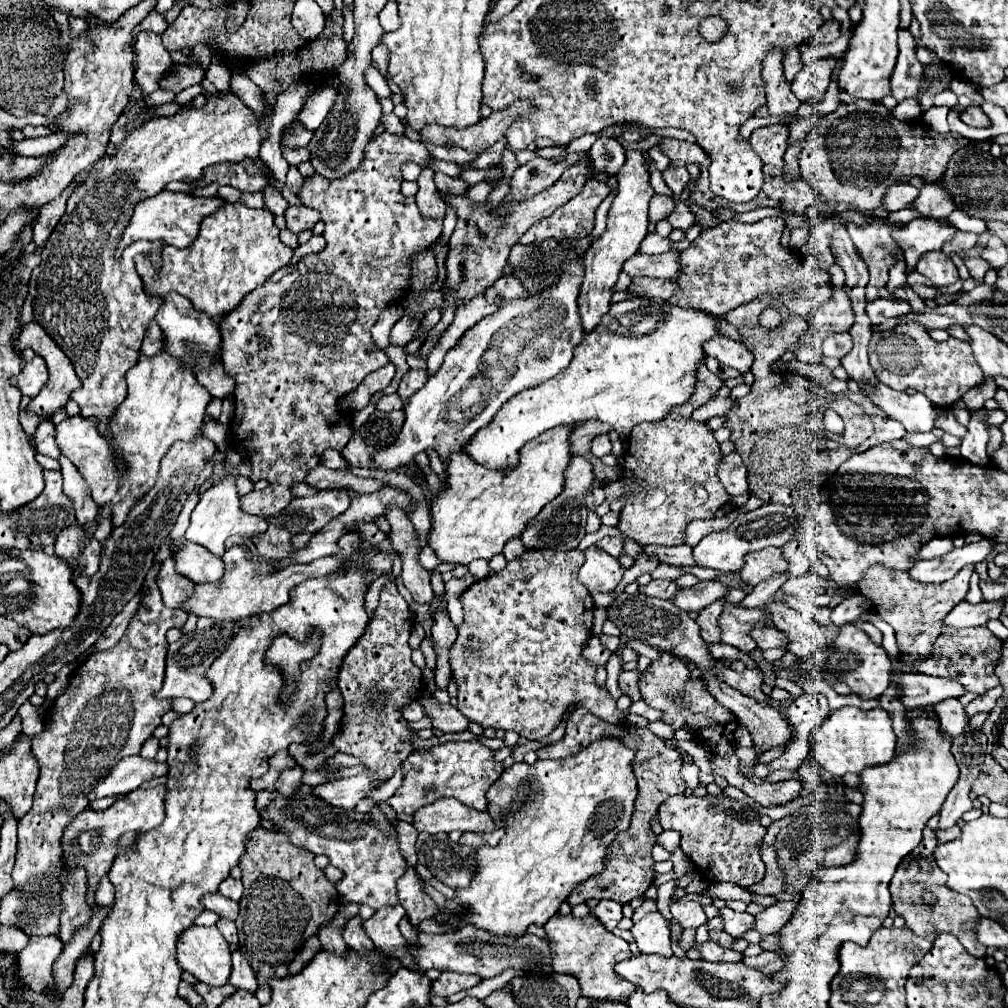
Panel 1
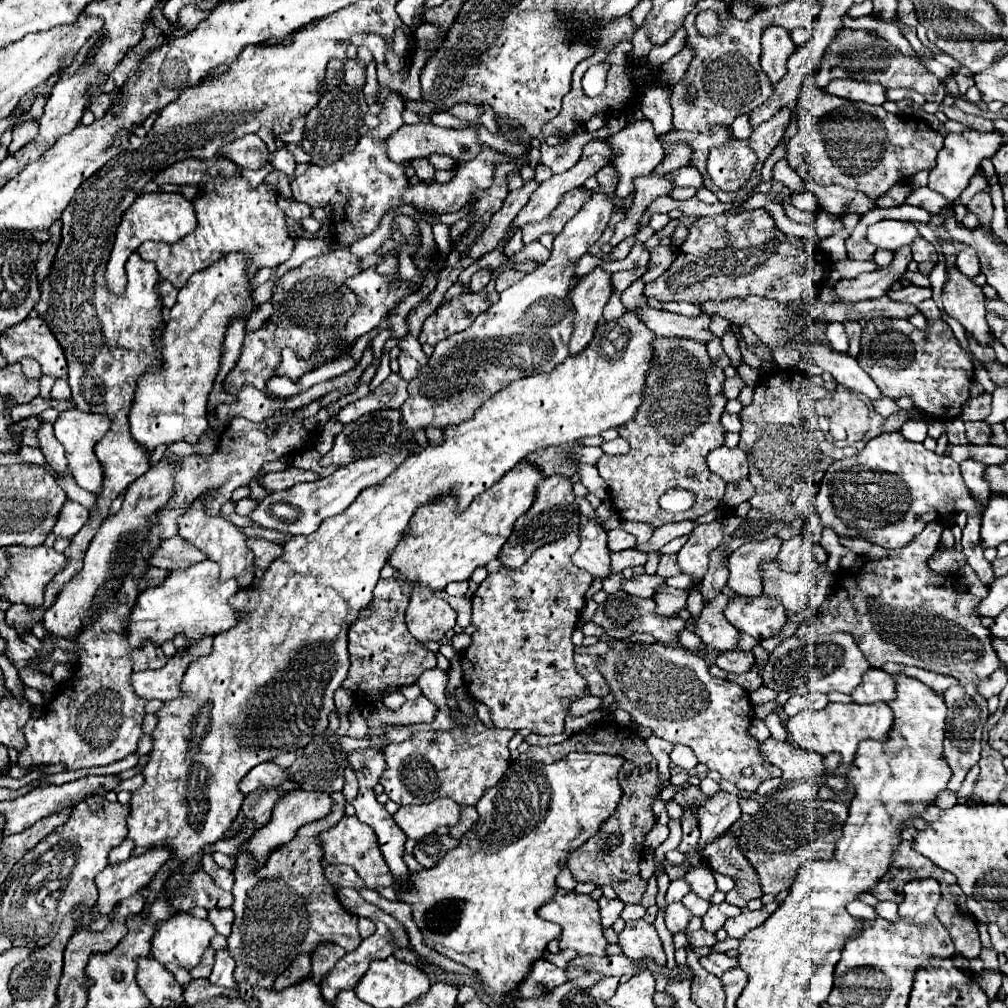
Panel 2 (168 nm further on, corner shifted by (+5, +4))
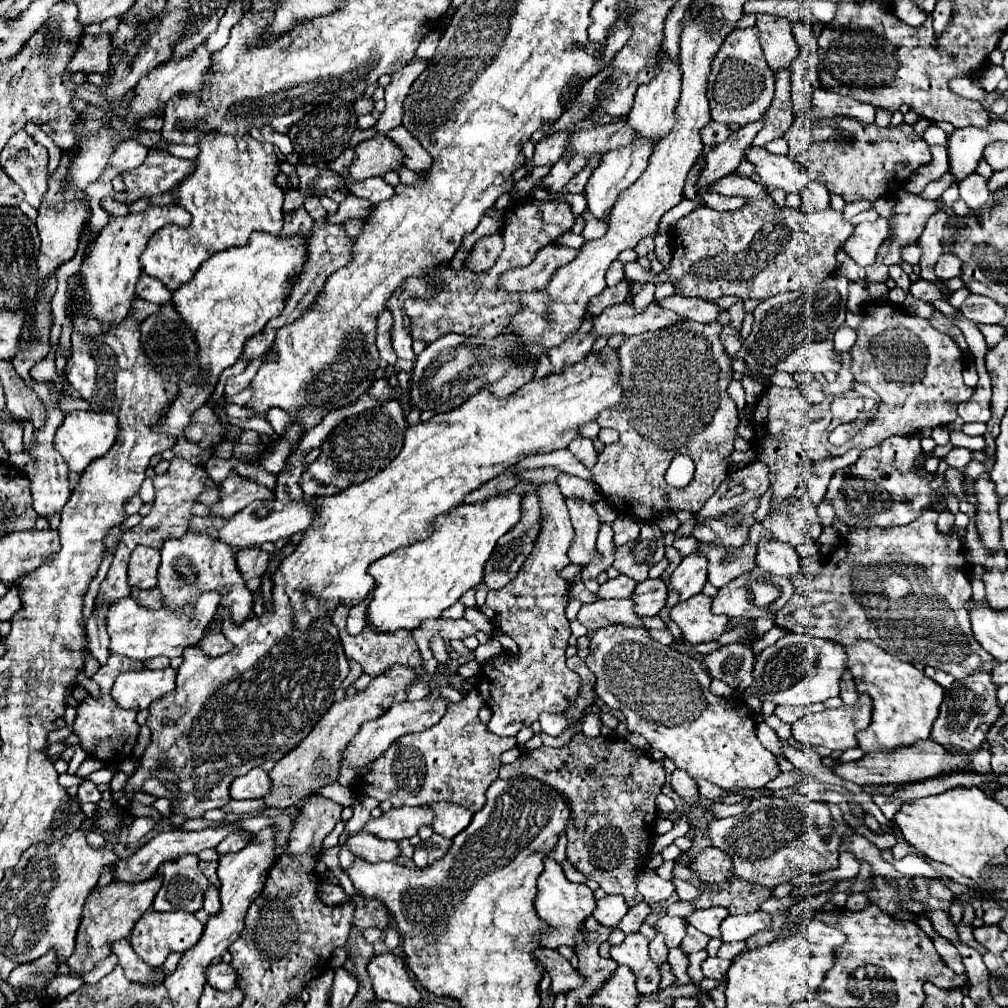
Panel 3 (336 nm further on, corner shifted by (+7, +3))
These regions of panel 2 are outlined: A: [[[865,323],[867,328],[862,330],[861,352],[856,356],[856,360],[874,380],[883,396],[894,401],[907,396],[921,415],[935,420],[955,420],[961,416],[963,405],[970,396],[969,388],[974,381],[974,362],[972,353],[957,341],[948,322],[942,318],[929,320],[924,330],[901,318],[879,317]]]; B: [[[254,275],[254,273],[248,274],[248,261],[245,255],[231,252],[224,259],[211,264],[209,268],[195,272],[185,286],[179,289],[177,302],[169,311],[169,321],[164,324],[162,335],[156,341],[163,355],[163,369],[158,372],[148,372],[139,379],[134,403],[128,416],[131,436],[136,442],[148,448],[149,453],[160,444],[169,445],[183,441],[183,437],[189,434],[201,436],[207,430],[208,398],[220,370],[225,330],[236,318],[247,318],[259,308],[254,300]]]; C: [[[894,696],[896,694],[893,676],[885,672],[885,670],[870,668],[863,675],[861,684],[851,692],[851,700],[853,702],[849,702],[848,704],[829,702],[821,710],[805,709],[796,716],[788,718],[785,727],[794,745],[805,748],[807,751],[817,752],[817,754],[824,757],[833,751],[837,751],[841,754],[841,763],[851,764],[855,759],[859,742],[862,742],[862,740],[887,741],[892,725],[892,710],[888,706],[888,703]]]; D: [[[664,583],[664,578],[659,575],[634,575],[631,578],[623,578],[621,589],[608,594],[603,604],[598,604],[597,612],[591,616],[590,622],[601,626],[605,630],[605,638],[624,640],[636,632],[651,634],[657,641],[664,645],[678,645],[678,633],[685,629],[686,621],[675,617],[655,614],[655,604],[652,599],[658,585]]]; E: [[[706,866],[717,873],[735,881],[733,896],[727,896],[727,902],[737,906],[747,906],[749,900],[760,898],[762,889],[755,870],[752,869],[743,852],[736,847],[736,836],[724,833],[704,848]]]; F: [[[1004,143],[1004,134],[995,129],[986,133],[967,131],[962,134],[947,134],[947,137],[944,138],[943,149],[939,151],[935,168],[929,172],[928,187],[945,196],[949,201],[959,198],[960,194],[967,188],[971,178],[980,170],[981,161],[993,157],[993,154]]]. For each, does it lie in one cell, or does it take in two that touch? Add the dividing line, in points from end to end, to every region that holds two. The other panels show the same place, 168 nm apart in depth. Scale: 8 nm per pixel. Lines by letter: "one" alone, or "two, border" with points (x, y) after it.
A: one
B: one
C: two, border (853, 702), (861, 704), (881, 700), (887, 703)
D: two, border (620, 590), (622, 589), (630, 595), (651, 599)
E: one
F: one

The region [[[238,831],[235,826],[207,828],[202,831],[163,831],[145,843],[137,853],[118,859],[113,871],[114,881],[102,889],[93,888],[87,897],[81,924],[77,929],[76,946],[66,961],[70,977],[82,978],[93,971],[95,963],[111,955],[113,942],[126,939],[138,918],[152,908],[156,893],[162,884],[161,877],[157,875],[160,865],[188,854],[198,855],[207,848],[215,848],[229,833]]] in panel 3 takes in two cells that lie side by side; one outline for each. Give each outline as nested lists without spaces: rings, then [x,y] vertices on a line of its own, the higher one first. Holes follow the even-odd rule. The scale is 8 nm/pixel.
[[[225,826],[216,829],[207,828],[202,831],[163,831],[163,833],[159,833],[157,837],[153,837],[149,842],[145,843],[137,853],[133,853],[133,855],[123,859],[118,859],[115,863],[115,871],[113,871],[113,875],[115,875],[113,880],[120,883],[147,881],[158,874],[158,868],[166,863],[166,861],[179,859],[188,854],[198,855],[204,849],[215,848],[219,845],[220,841],[227,838],[229,833],[238,831],[238,828],[235,826]]]
[[[156,875],[140,883],[112,882],[102,889],[93,888],[85,902],[81,924],[77,929],[76,946],[67,959],[70,977],[87,975],[95,969],[95,963],[111,955],[111,945],[120,939],[126,939],[142,914],[152,908],[156,893],[161,887],[161,877]]]

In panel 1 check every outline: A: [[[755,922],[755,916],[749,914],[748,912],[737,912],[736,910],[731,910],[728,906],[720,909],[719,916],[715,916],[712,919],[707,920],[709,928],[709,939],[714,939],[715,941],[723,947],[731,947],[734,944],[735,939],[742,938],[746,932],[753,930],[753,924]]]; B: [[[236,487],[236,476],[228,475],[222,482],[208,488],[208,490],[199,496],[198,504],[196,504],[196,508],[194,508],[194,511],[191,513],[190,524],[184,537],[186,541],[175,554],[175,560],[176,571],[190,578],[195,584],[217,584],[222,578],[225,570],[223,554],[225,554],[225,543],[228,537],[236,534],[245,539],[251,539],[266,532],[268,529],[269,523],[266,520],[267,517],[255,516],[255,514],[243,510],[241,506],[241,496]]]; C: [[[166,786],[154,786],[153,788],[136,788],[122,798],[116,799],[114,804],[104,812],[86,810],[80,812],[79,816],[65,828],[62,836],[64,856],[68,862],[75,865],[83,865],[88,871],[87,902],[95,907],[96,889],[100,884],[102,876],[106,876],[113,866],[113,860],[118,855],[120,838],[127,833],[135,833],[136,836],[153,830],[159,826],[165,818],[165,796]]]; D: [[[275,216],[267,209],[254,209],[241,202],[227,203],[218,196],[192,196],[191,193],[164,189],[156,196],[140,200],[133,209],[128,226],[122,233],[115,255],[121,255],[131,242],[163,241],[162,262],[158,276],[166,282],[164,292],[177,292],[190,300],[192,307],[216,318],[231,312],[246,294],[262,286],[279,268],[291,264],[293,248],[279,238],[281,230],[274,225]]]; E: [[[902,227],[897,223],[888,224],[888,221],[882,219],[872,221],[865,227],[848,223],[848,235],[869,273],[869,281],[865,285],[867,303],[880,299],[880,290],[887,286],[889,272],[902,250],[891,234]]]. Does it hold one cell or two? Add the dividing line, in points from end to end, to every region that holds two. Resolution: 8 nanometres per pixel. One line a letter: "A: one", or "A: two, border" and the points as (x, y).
A: two, border (719, 914), (723, 928), (734, 939)
B: two, border (186, 541), (193, 541), (204, 545), (210, 551), (222, 557)
C: one
D: two, border (227, 203), (208, 215), (200, 223), (197, 237), (189, 245), (181, 248), (164, 244)
E: one

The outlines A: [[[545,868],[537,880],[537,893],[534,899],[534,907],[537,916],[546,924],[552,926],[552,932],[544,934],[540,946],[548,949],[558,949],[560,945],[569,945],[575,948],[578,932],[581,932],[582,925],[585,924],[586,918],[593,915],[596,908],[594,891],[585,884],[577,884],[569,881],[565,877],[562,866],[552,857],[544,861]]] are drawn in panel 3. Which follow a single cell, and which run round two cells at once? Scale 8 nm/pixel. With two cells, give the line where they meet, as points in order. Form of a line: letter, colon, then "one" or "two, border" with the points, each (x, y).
A: one

